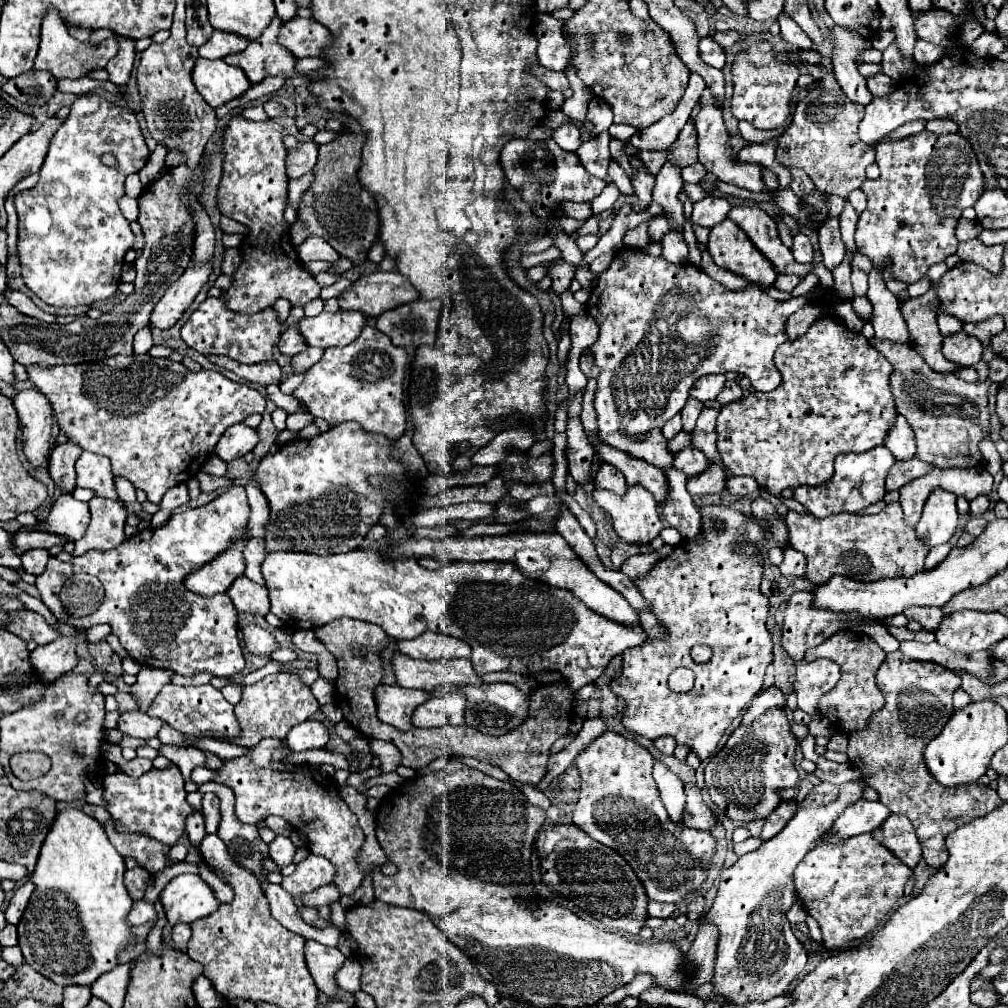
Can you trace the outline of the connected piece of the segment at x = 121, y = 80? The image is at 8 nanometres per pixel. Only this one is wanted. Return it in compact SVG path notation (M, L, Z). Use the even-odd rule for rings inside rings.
M116 36L118 40L118 54L108 62L106 70L110 74L110 82L114 84L126 84L132 72L132 64L134 64L134 56L136 56L136 40L126 38L126 36Z

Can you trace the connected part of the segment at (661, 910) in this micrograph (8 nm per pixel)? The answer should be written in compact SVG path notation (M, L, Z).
M650 902L648 904L648 916L670 918L674 912L676 912L676 906L670 906L670 904L662 904L662 902Z

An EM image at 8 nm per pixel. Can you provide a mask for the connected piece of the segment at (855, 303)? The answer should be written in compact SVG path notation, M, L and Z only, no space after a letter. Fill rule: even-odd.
M866 296L854 298L854 300L852 300L852 308L854 308L854 312L856 312L864 322L870 320L870 316L872 316L872 304L870 304L870 300L868 300Z

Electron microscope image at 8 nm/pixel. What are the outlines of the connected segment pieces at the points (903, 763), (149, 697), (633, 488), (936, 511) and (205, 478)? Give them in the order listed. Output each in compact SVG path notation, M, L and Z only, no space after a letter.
M890 654L880 666L876 682L886 696L886 704L878 714L874 714L874 718L870 718L870 726L866 730L850 734L848 758L862 770L862 780L880 794L880 802L894 814L904 814L912 822L922 844L924 862L940 868L948 858L944 838L954 832L956 826L988 814L1002 800L996 790L982 788L978 782L958 788L942 786L926 768L922 750L930 738L938 736L954 712L952 694L960 686L960 678L956 674L940 664L918 660L912 660L910 664L910 660L900 660Z
M142 666L136 676L136 684L130 686L130 694L140 702L142 712L146 712L146 706L150 706L154 696L160 692L160 688L166 682L172 680L172 676L174 676L172 670Z
M628 484L622 496L596 488L594 500L598 506L610 512L614 520L614 530L630 544L648 544L664 528L658 516L658 502L640 484Z
M942 488L930 492L922 518L916 524L918 538L926 542L930 548L944 544L952 538L958 524L958 510L956 510L956 494L950 494Z
M200 474L200 488L202 492L216 492L220 488L230 486L230 480L226 476L218 478L218 476L208 476L208 474Z

